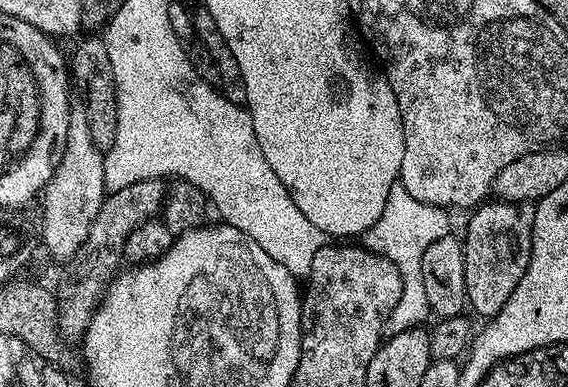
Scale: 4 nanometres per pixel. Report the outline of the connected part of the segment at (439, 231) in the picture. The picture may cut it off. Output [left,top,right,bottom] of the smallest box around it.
[364,183,450,334]

